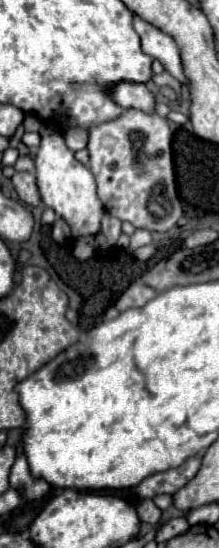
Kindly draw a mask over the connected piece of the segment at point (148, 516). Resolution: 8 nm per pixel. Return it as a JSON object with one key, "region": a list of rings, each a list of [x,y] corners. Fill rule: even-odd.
{"region":[[[150,499],[142,500],[136,510],[141,522],[152,525],[156,524],[160,517],[162,517],[162,511],[158,509]]]}

